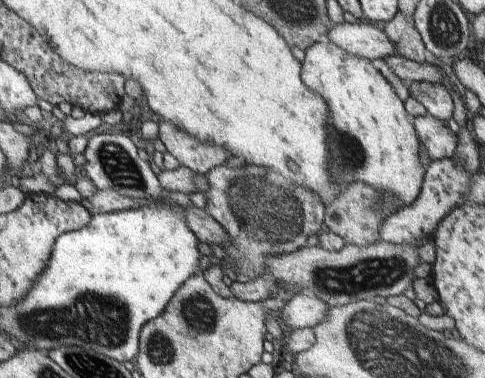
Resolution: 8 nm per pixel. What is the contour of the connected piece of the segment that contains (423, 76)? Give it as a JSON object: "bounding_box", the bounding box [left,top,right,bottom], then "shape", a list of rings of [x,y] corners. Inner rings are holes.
{"bounding_box":[388,55,441,88],"shape":[[[398,55],[391,56],[388,60],[391,72],[401,80],[405,88],[409,88],[411,82],[428,82],[429,84],[439,84],[441,73],[439,66],[434,66],[425,62],[419,64],[415,61],[407,60]]]}

